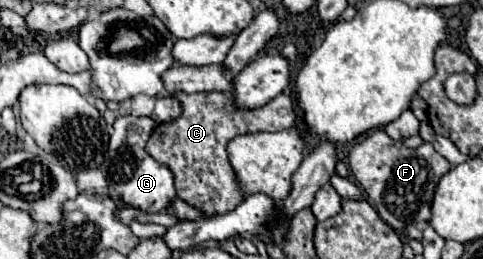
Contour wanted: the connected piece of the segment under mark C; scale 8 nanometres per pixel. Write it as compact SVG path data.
M176 92L174 98L182 104L182 114L176 120L158 124L154 128L146 152L150 152L154 160L166 164L172 170L176 178L176 194L184 202L200 208L204 216L212 216L214 212L230 212L230 208L236 208L244 198L234 168L228 162L228 142L248 132L278 132L284 128L292 128L296 124L292 96L280 94L266 106L252 110L238 108L234 104L234 94L230 92Z

